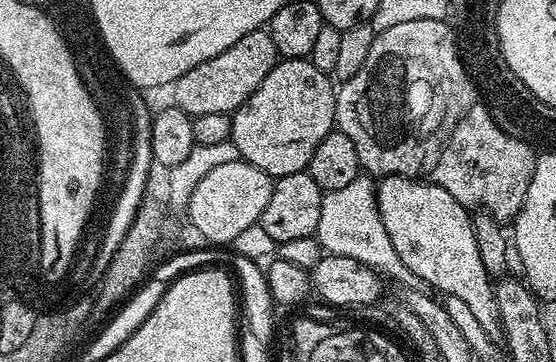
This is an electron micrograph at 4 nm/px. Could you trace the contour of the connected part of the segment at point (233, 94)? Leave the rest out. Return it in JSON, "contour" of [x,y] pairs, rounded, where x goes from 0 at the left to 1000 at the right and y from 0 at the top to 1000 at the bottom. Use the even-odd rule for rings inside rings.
{"contour":[[[478,80],[448,88],[433,99],[433,110],[419,122],[419,133],[405,133],[405,144],[383,155],[383,166],[369,166],[369,177],[340,188],[333,210],[318,218],[311,232],[313,290],[322,293],[345,326],[376,320],[376,309],[417,318],[426,298],[433,298],[433,287],[441,287],[441,276],[448,276],[448,265],[455,265],[455,254],[462,254],[469,221],[484,210],[500,169],[504,157],[487,91]]]}

